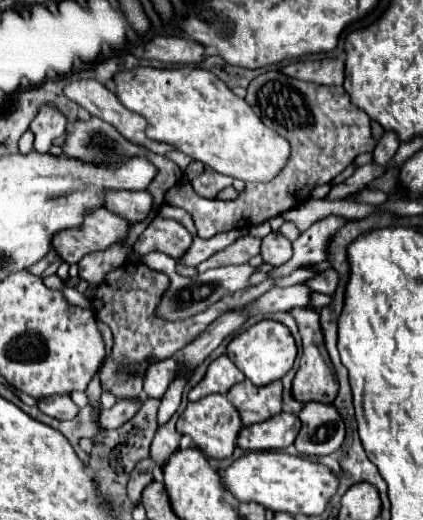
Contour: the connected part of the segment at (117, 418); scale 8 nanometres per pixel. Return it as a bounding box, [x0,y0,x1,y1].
[99,399,141,431]

